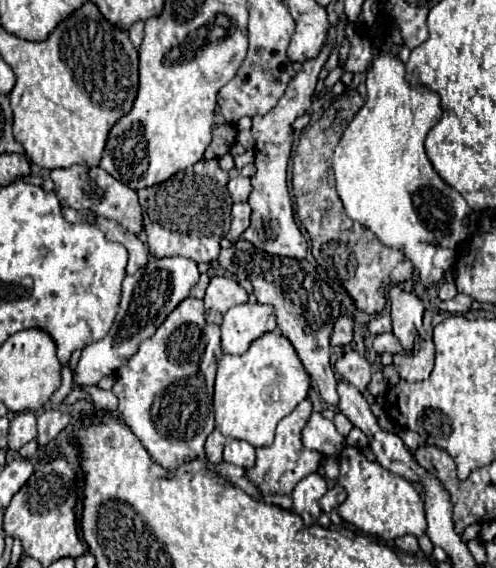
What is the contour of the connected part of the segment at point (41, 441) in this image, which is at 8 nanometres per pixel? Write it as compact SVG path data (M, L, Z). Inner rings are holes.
M45 410L37 418L37 444L39 448L45 448L49 442L55 440L55 436L69 424L69 414L59 410Z

